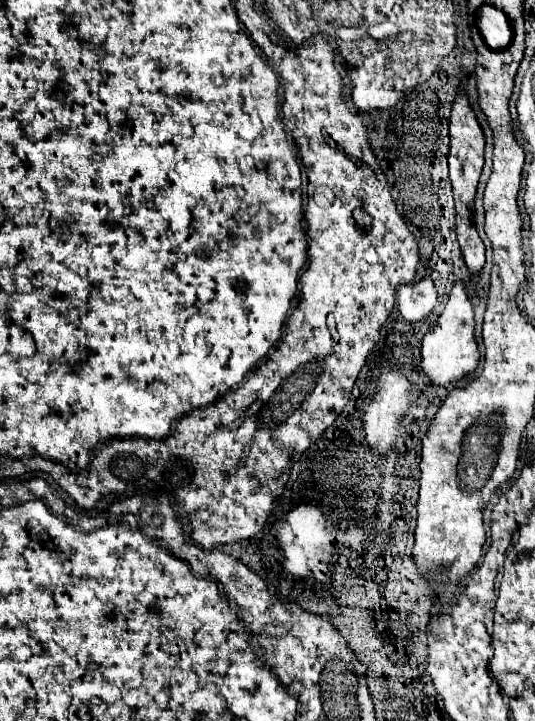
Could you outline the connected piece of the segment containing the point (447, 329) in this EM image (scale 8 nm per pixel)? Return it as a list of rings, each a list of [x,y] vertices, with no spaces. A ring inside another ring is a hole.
[[[456,283],[446,303],[446,309],[422,339],[422,369],[432,379],[432,383],[444,387],[448,383],[456,383],[462,377],[474,373],[478,361],[480,361],[480,353],[474,339],[474,309],[466,297],[464,285]]]

